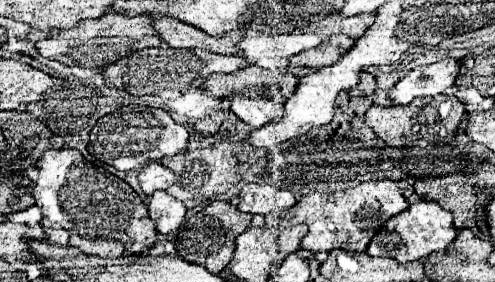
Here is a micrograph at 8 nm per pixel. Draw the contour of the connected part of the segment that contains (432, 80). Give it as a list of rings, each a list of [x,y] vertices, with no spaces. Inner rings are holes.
[[[454,58],[414,68],[390,90],[390,98],[394,104],[410,104],[418,96],[444,94],[444,90],[454,84],[458,70],[460,62]]]

